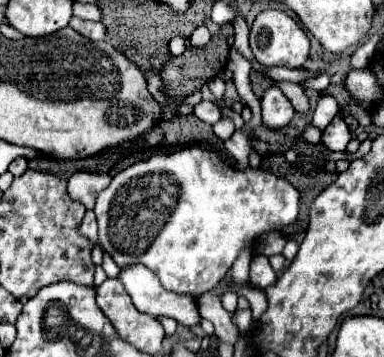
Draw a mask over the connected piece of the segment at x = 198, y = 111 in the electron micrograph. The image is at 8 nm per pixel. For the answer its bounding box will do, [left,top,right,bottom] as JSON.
[194,101,222,125]

